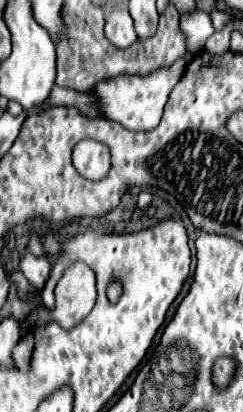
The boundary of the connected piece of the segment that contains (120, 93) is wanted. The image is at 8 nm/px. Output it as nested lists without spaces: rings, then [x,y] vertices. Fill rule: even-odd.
[[[184,55],[176,63],[168,67],[160,67],[148,75],[120,75],[114,79],[104,79],[96,83],[88,93],[96,99],[96,107],[100,107],[106,119],[112,119],[132,131],[148,131],[160,123],[164,105],[168,103],[168,97],[174,85],[184,75],[184,69],[190,61],[192,61],[192,55]]]

